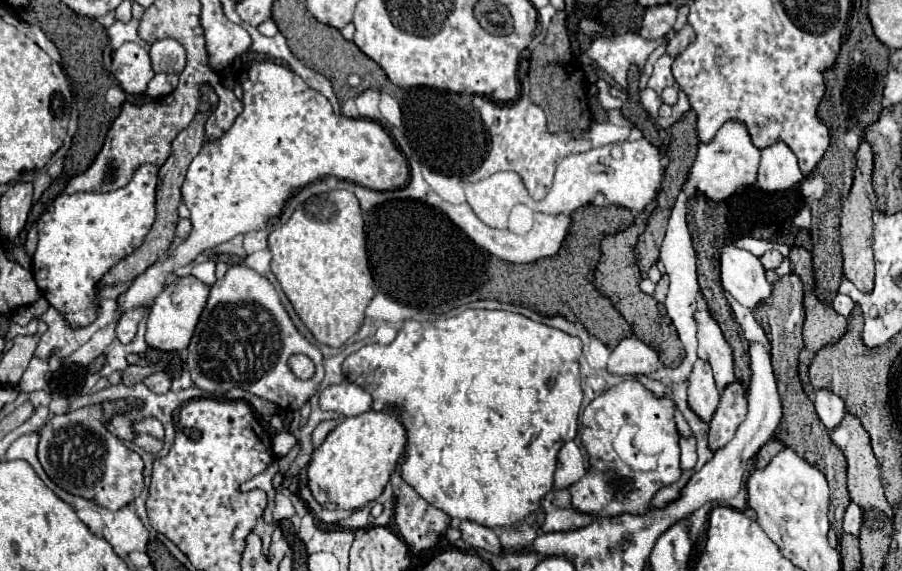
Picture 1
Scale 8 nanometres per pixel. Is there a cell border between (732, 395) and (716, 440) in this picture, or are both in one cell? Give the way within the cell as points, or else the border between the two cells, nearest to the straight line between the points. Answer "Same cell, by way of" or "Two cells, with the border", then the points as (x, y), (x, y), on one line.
Same cell, by way of (719, 418)

